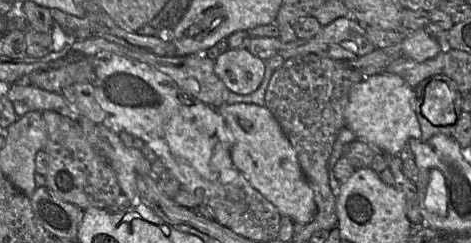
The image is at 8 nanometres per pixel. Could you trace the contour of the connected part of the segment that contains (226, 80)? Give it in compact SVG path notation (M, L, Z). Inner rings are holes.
M246 48L228 49L214 60L214 72L231 92L247 95L261 85L265 62Z

